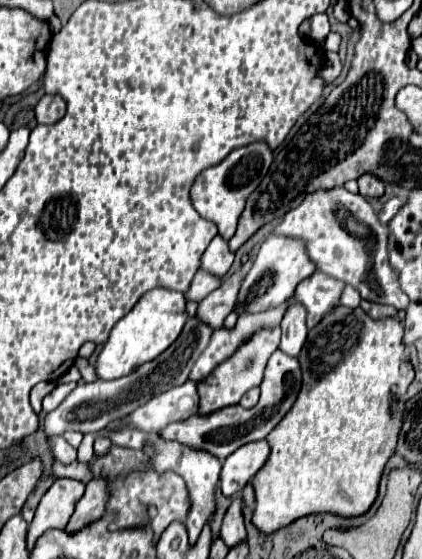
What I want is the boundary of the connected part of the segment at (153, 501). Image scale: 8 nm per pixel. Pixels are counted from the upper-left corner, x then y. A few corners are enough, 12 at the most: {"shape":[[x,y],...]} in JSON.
{"shape":[[153,469],[107,481],[107,511],[119,513],[109,529],[145,521],[159,539],[189,509],[185,483]]}

